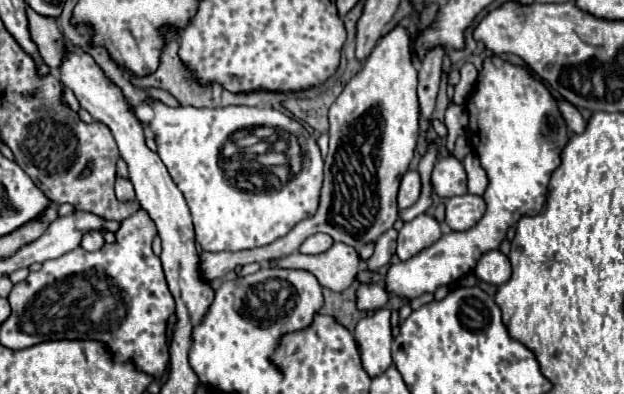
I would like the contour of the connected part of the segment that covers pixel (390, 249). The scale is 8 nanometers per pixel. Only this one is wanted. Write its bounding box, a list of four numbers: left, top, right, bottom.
[367,228,397,270]

